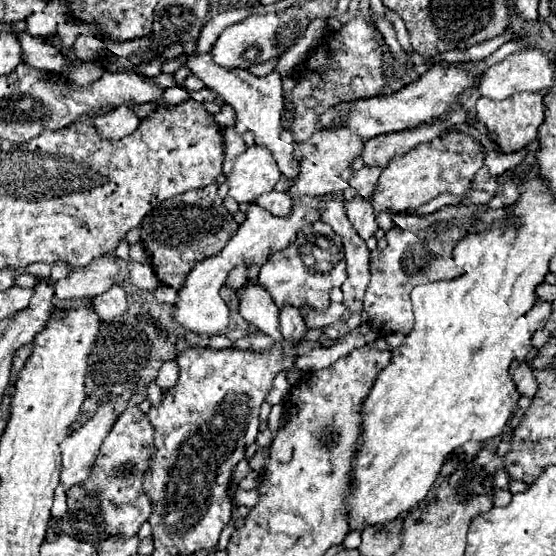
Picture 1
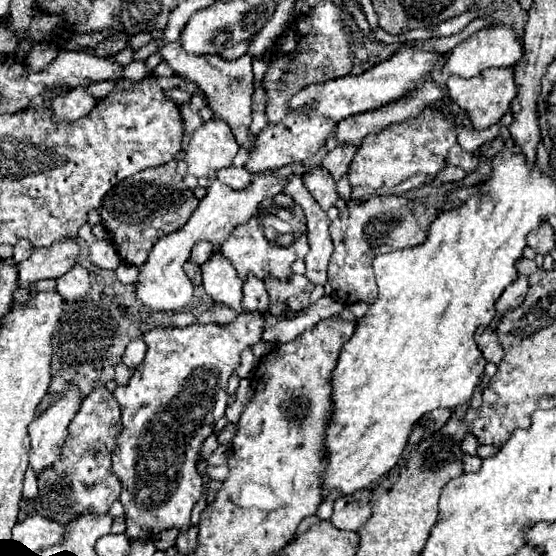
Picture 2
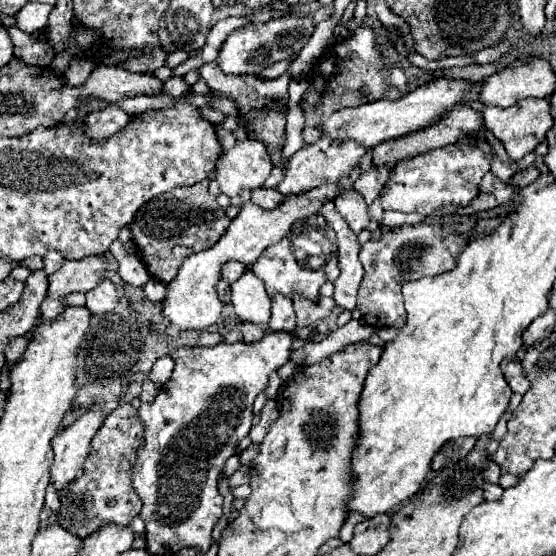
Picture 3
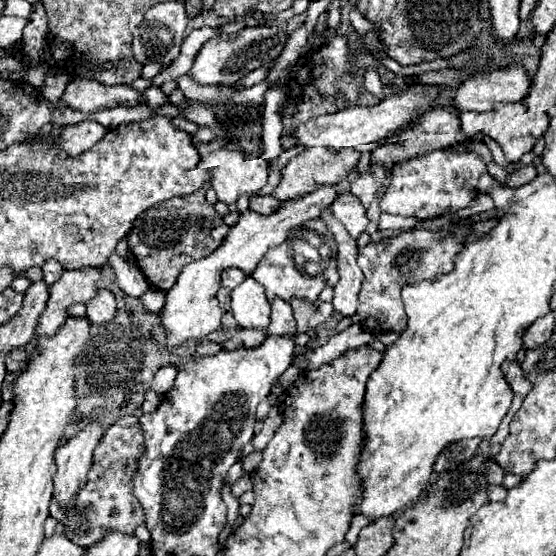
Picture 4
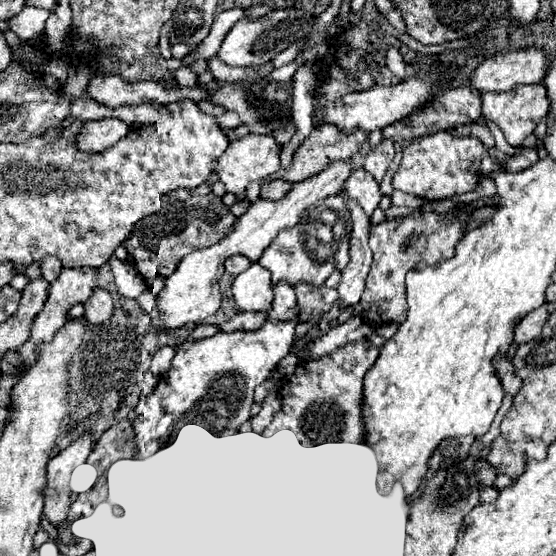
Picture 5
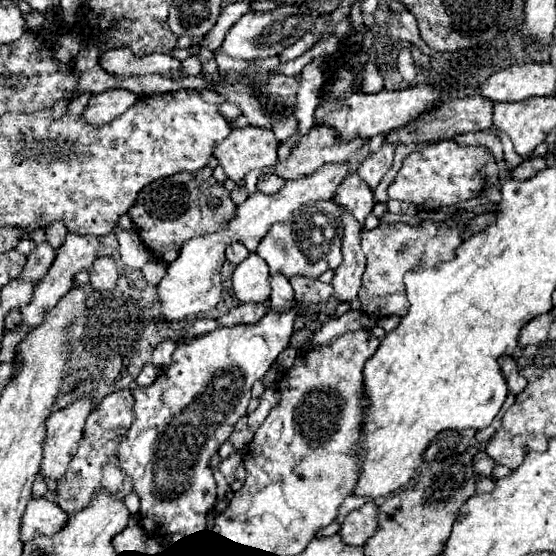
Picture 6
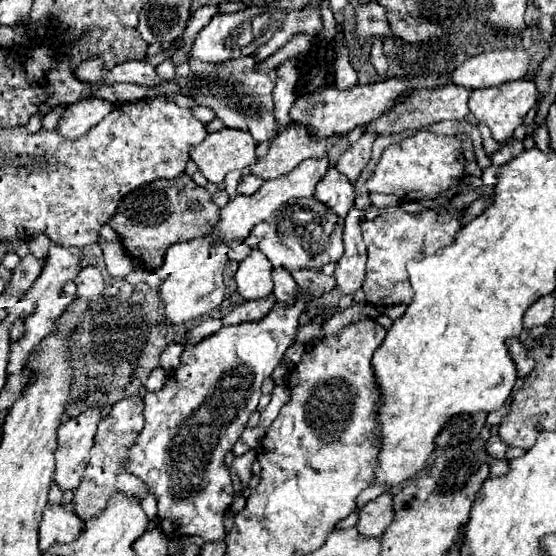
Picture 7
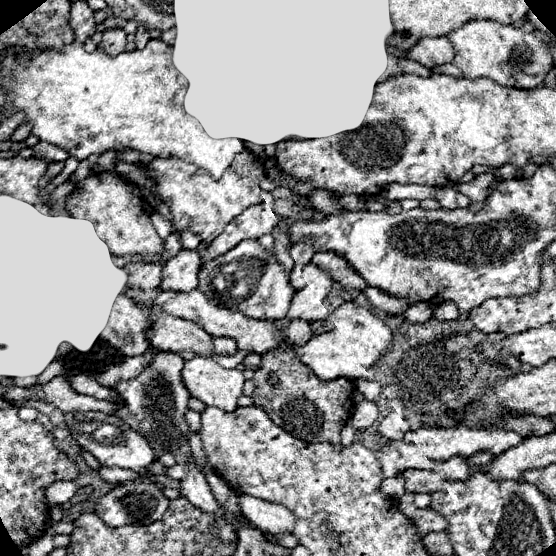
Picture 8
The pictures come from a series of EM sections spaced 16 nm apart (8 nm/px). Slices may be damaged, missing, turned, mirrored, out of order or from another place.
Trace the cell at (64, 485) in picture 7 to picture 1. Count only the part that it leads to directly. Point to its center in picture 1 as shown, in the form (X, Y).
(79, 449)

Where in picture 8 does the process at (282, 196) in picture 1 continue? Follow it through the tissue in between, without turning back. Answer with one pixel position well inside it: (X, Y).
(224, 345)

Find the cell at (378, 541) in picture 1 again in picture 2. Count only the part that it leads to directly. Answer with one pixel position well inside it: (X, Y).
(351, 513)

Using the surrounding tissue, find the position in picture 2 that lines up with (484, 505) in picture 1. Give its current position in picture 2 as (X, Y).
(455, 472)

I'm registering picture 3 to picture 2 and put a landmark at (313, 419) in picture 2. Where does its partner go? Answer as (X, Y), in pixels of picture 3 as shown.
(337, 442)

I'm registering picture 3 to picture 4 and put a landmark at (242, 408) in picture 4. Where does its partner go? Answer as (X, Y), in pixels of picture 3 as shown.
(240, 401)

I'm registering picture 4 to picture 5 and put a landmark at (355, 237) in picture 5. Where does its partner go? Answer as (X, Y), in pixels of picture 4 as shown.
(342, 258)

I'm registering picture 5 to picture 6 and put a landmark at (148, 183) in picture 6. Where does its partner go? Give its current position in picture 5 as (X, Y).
(141, 217)

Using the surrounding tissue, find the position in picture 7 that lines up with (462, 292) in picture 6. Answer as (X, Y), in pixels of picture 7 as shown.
(465, 277)

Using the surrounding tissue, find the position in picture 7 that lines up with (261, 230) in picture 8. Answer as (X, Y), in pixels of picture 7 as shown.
(339, 270)

